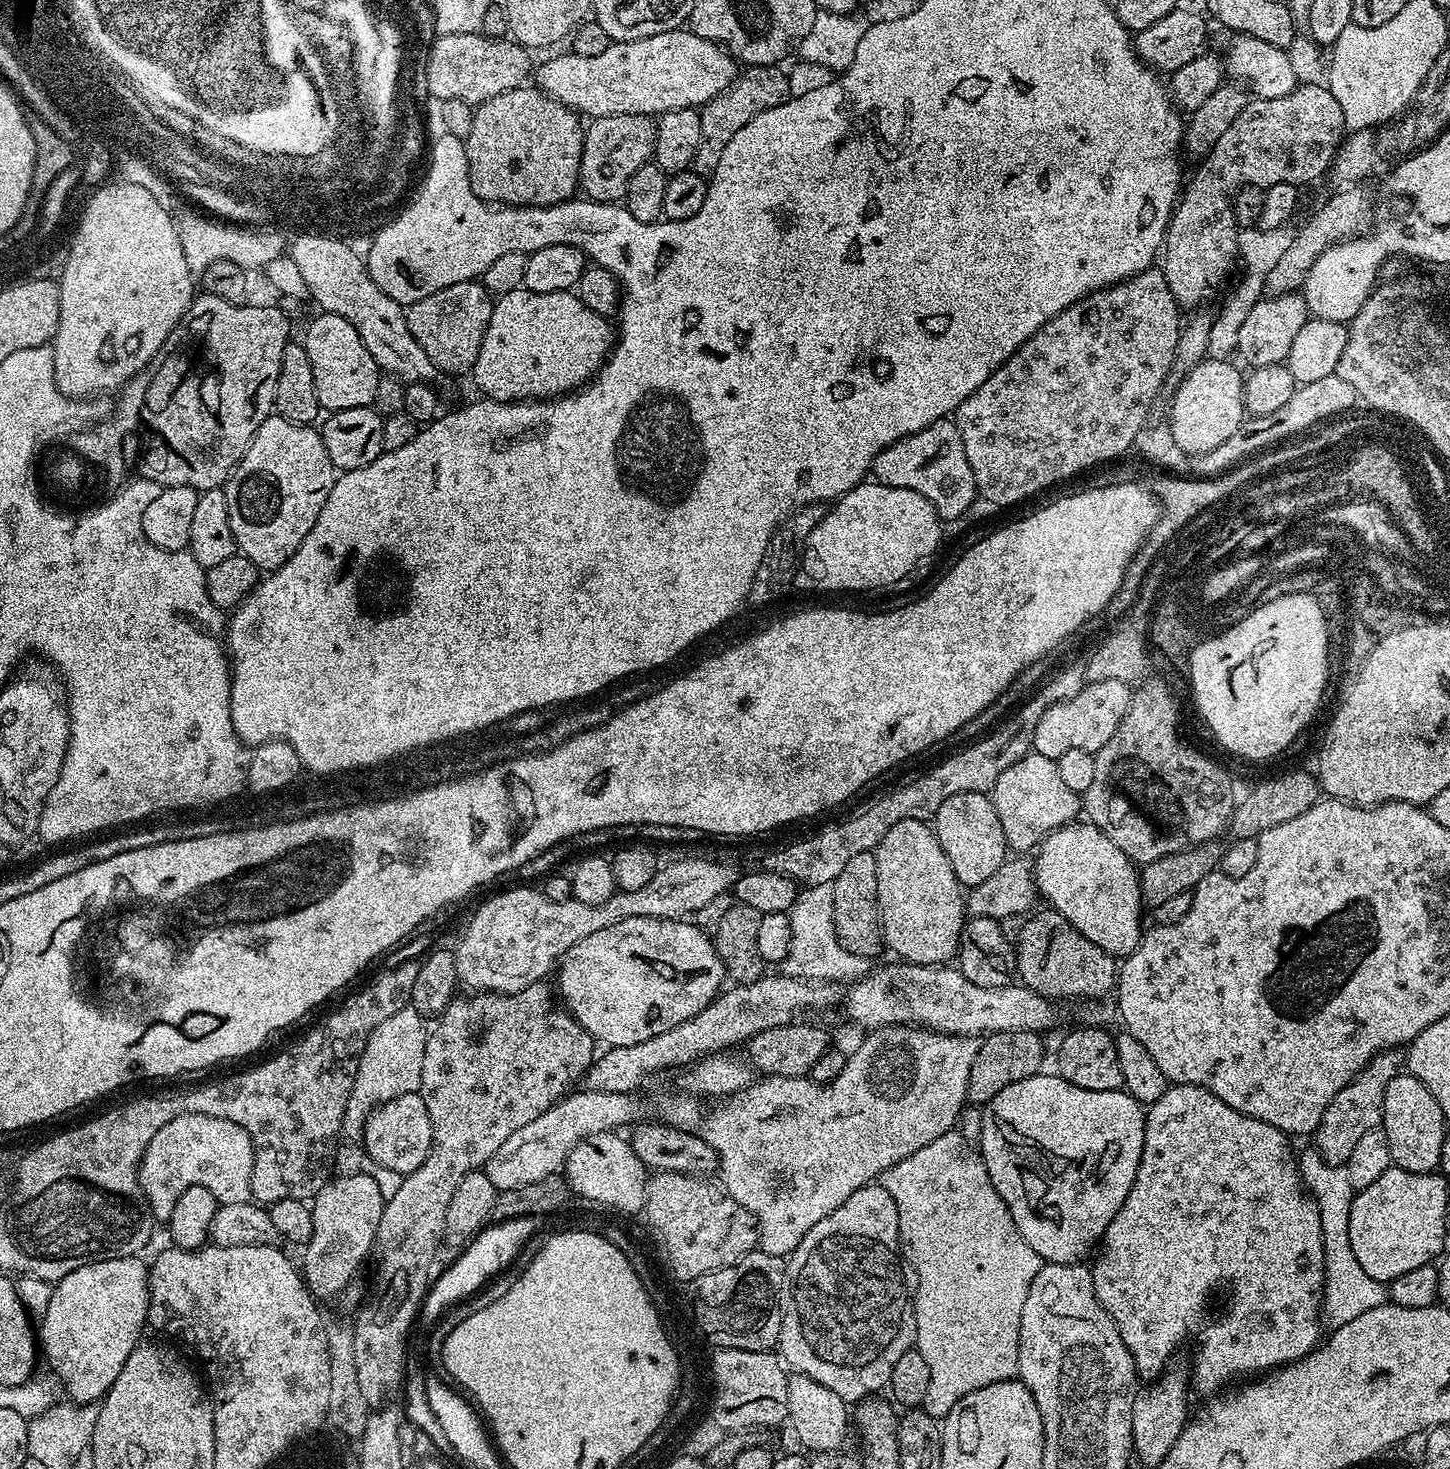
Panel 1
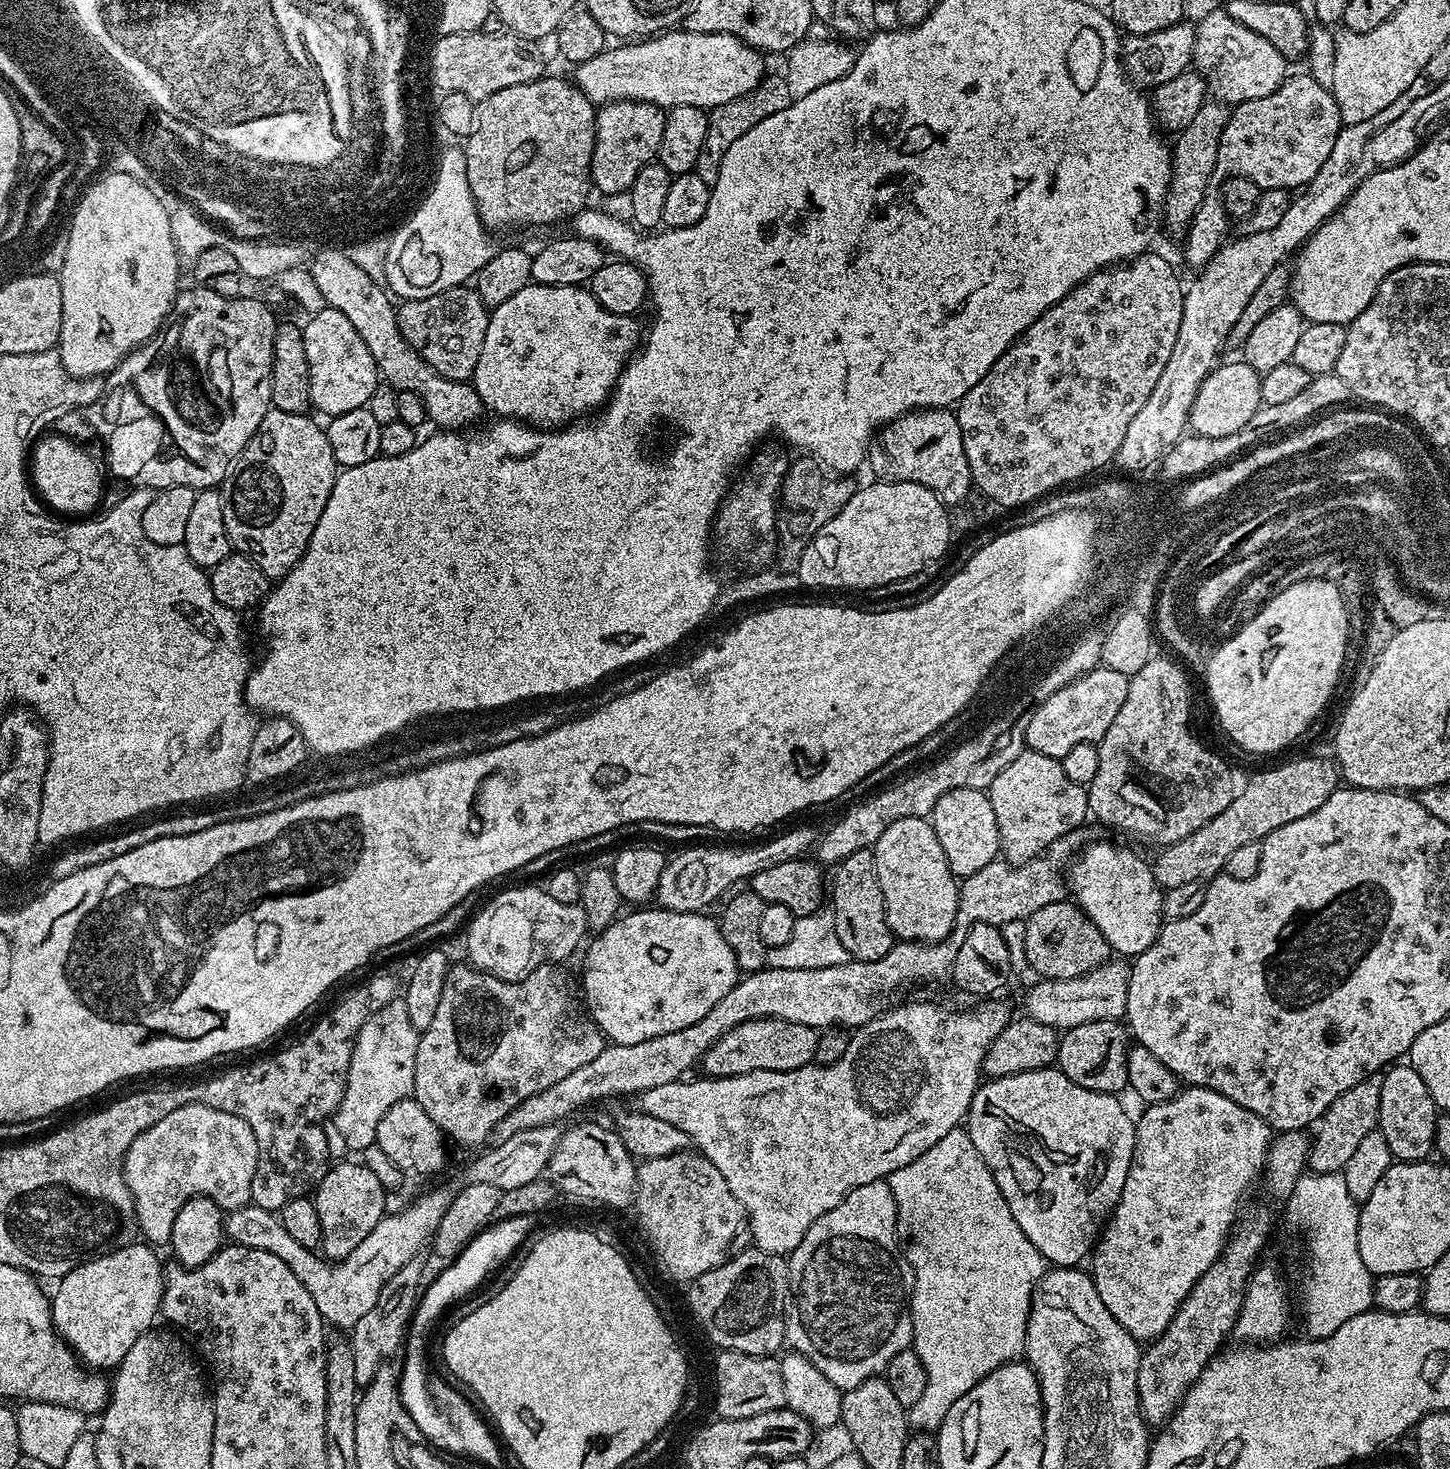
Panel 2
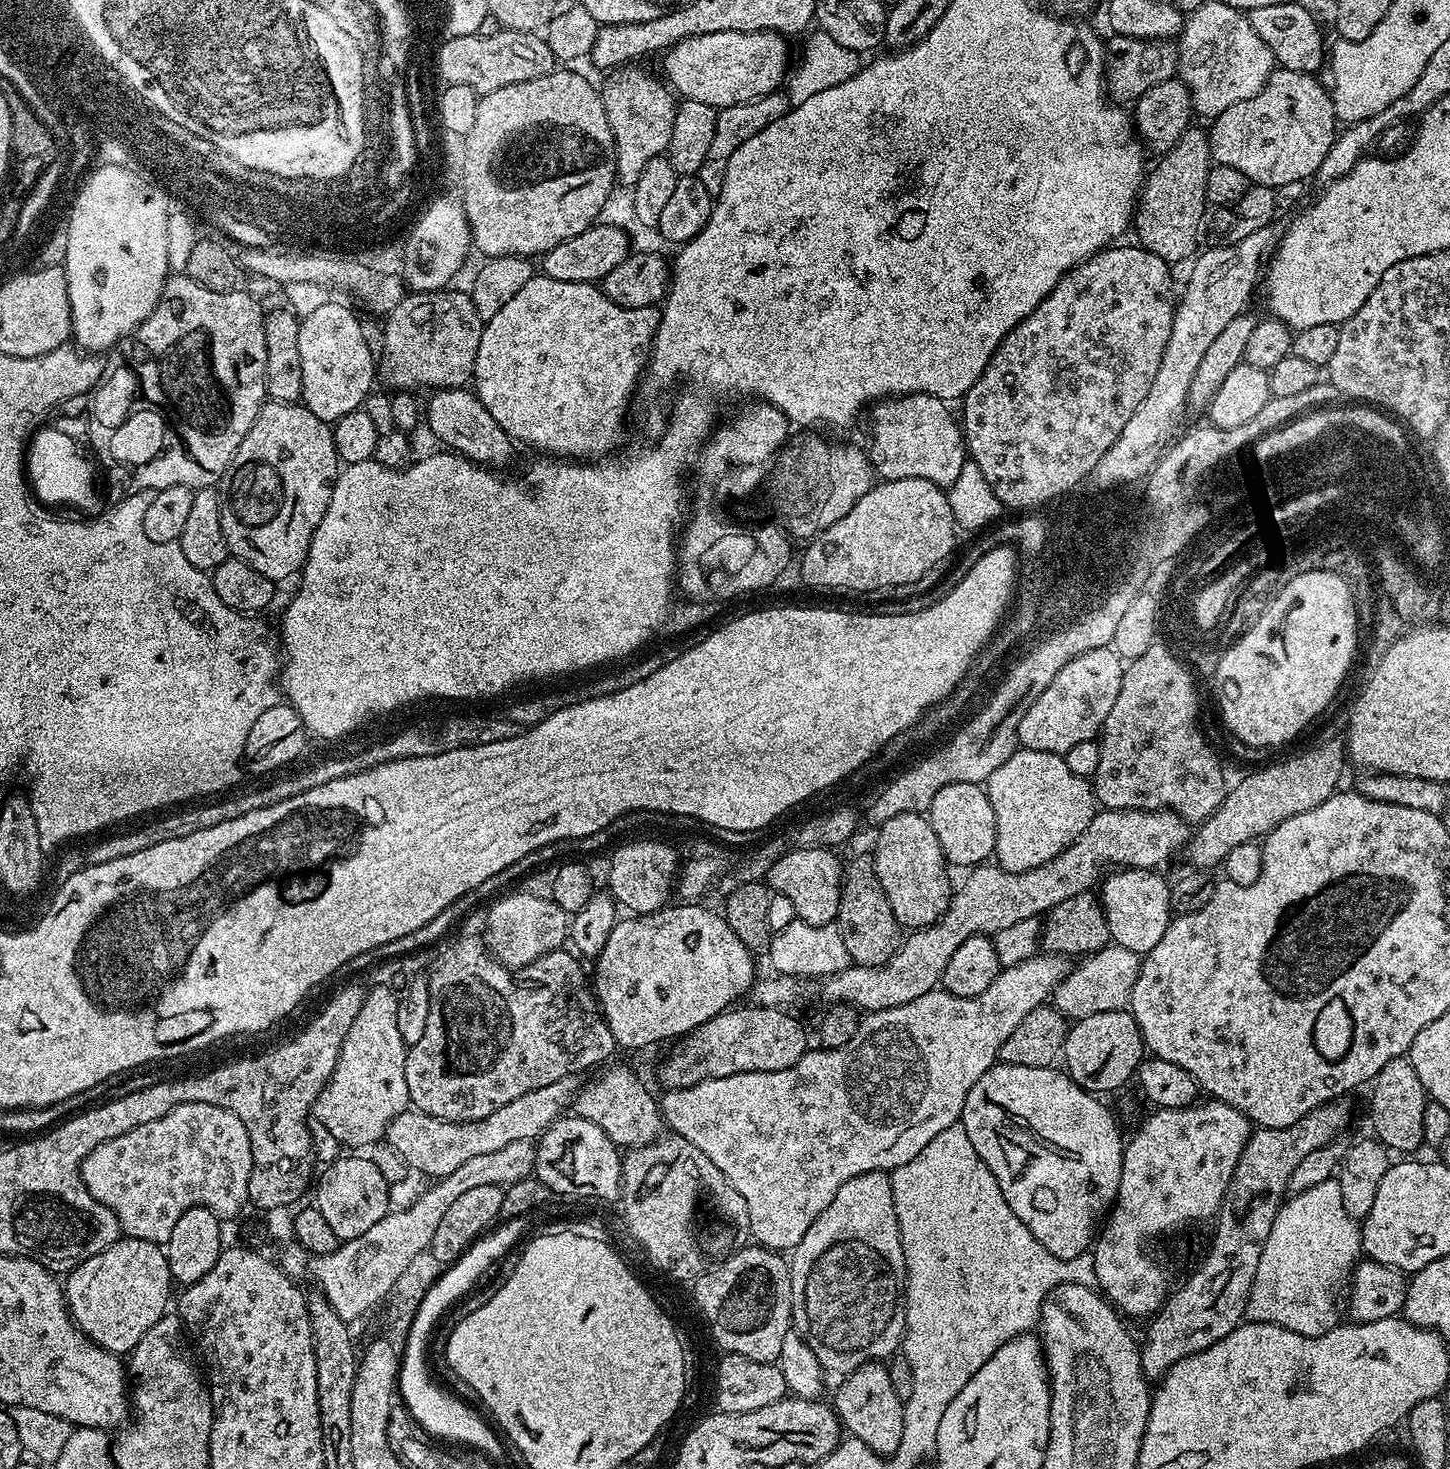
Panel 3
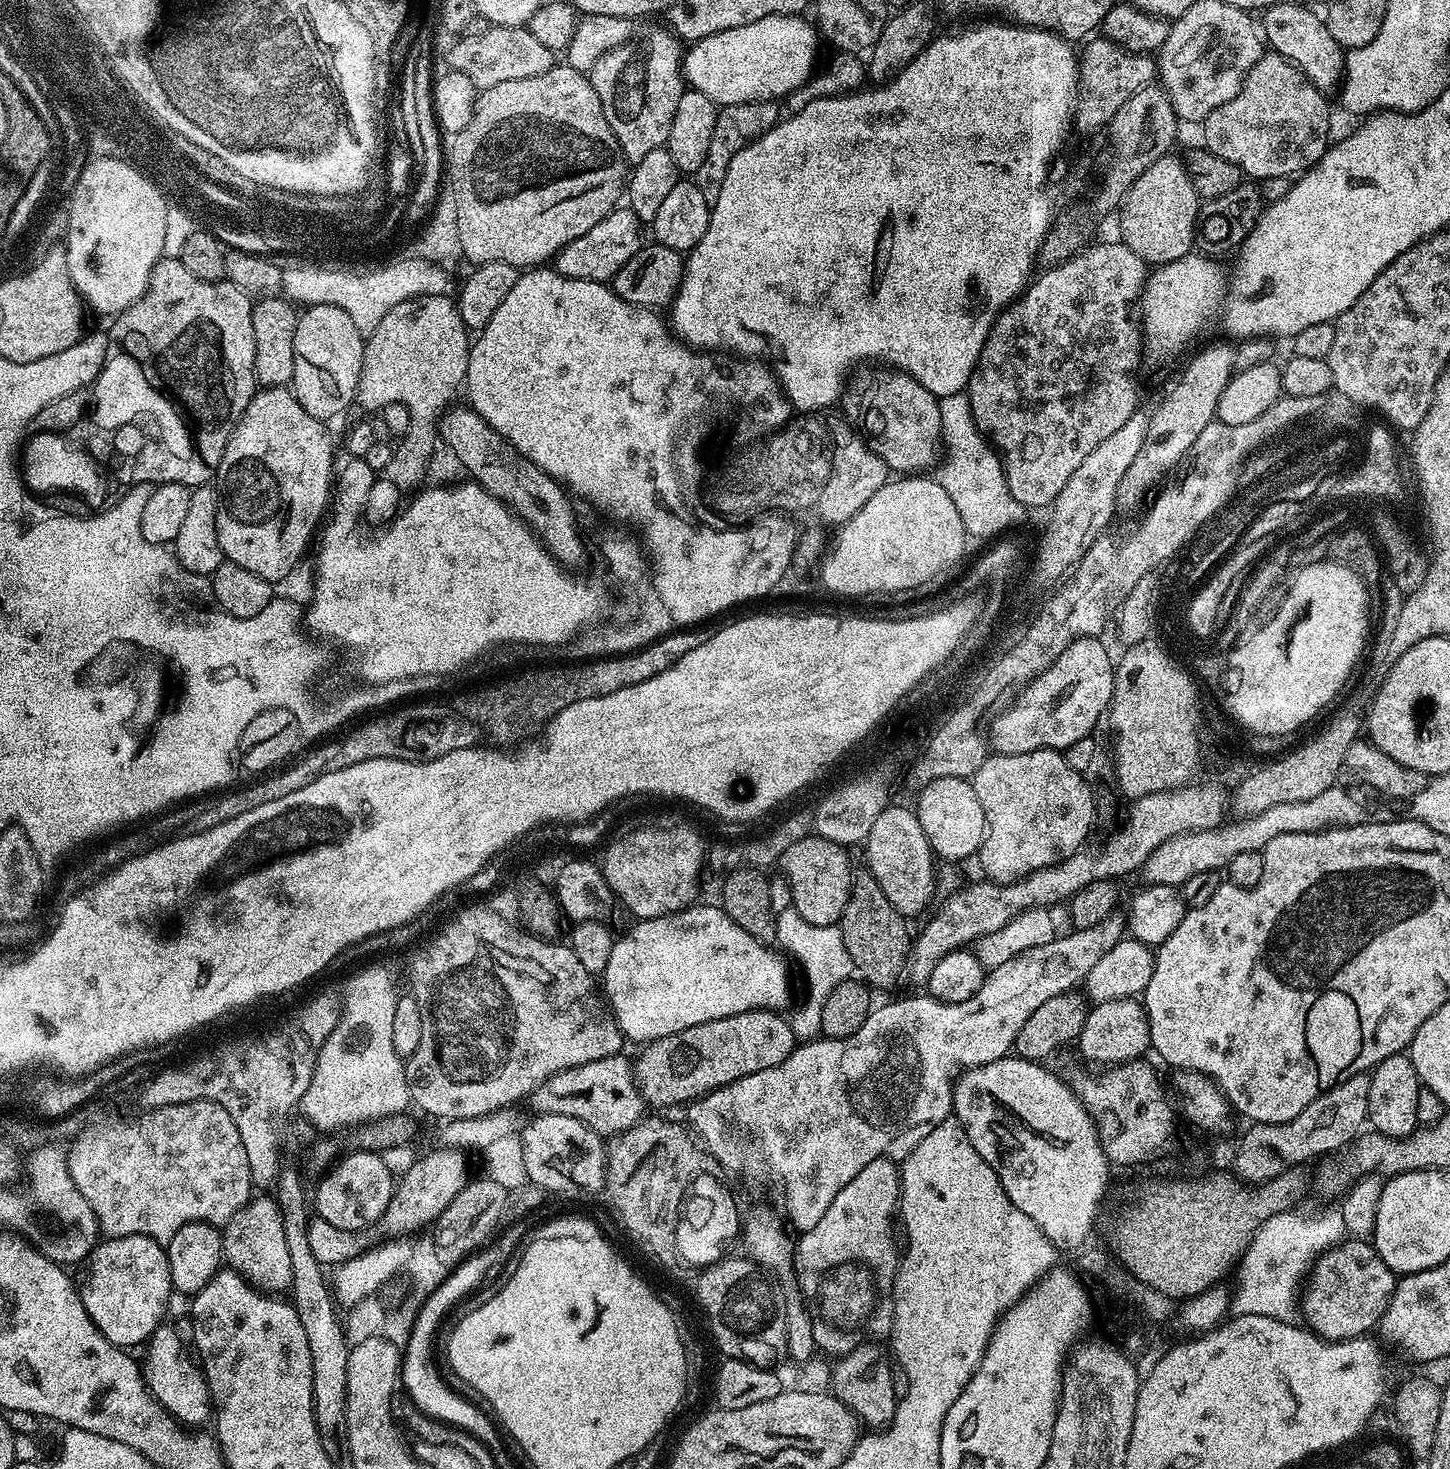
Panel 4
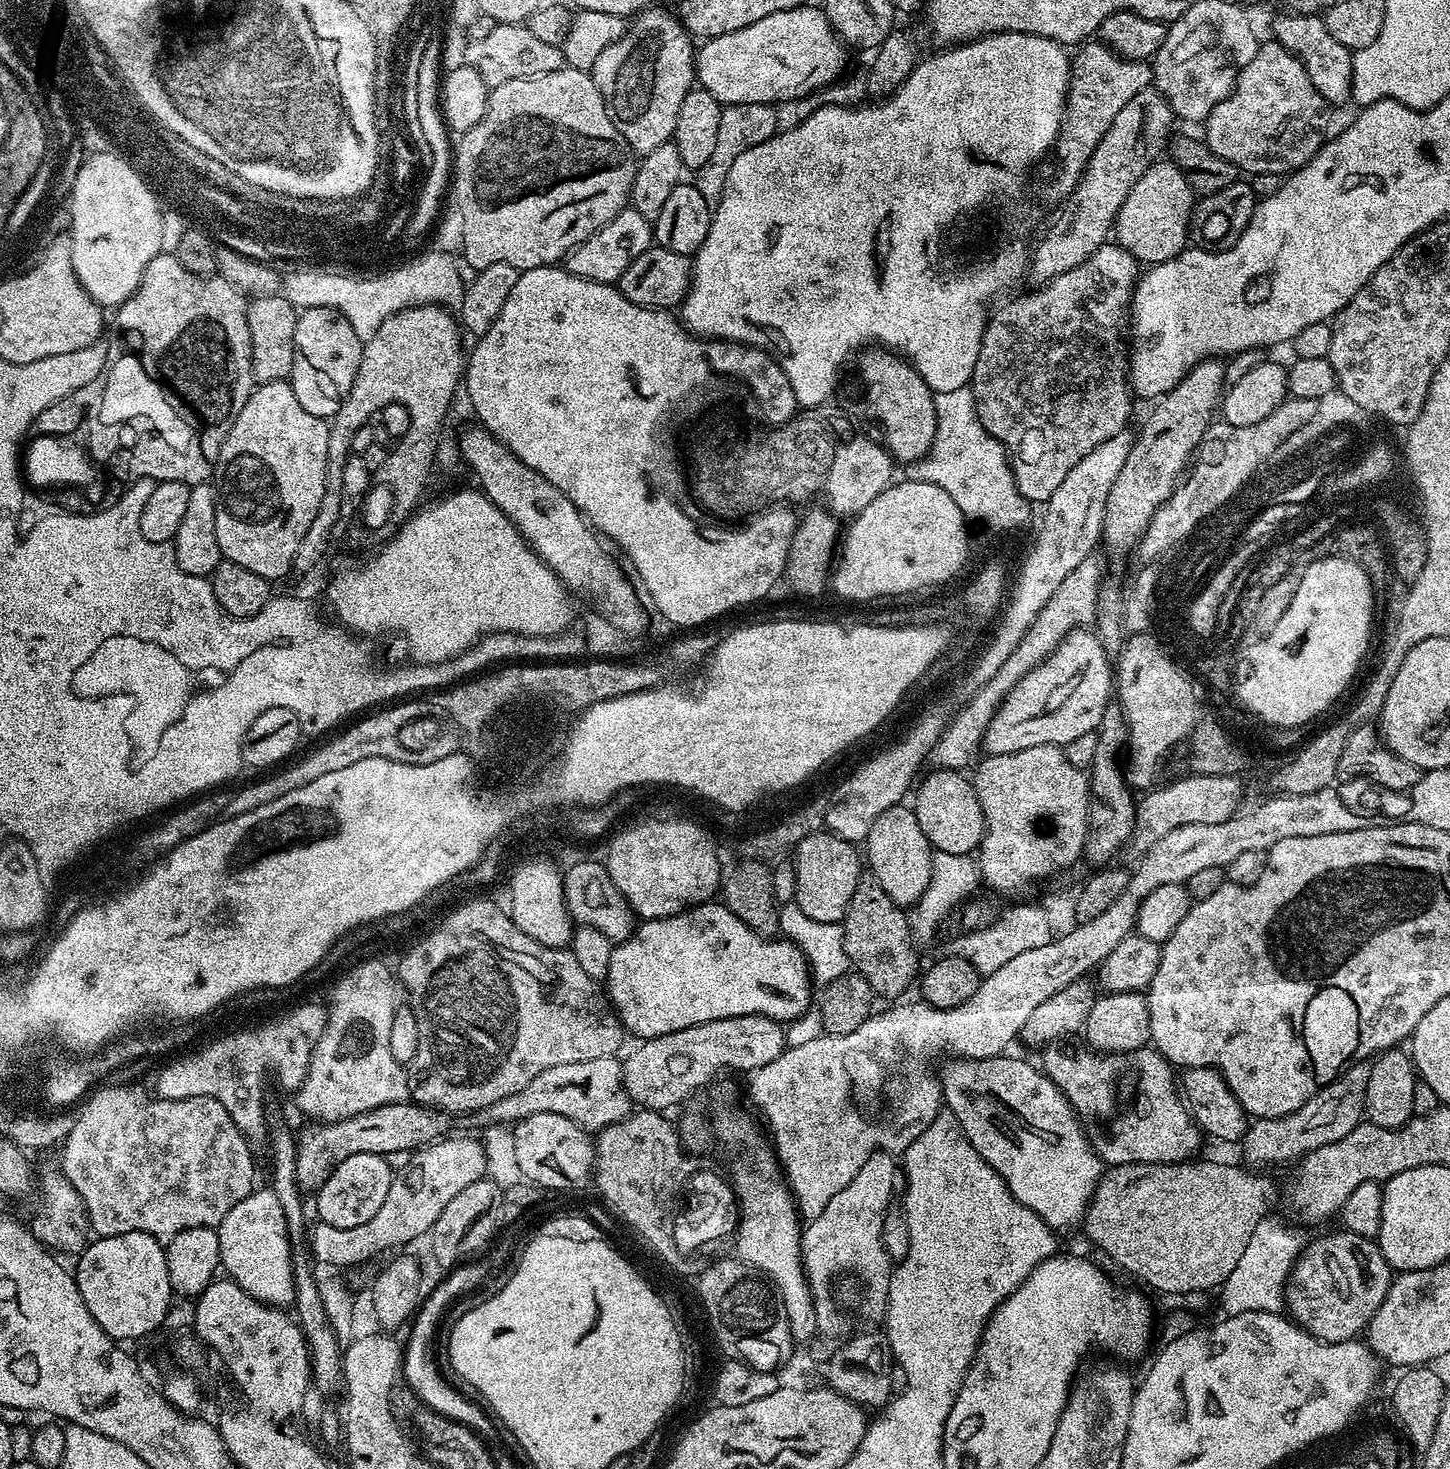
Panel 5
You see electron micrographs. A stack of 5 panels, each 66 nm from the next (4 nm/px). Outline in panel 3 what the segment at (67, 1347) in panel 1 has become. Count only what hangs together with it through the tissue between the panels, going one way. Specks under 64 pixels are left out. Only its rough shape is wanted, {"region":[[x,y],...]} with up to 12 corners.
{"region":[[130,1236],[62,1287],[76,1327],[128,1354],[169,1311],[165,1249]]}

